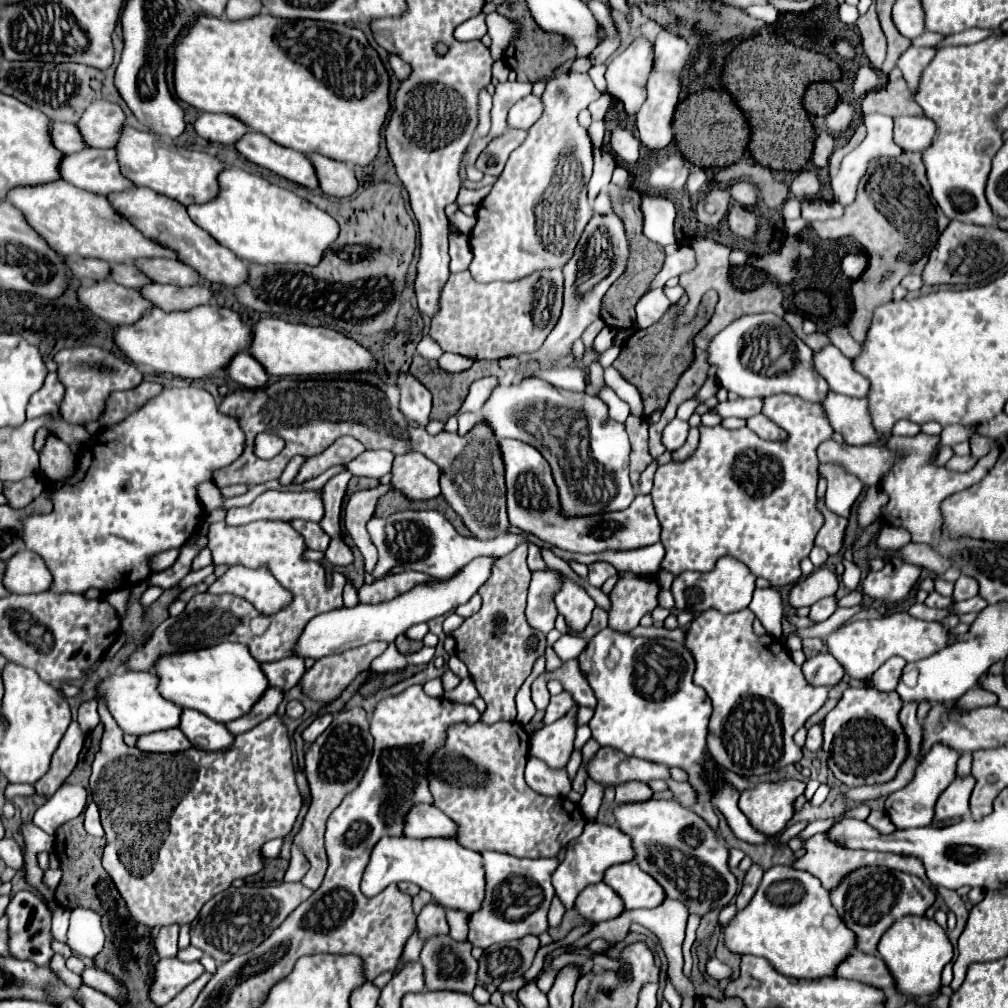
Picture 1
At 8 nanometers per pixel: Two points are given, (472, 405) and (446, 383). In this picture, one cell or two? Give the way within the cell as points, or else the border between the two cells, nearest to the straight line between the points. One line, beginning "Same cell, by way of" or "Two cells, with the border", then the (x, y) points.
Two cells, with the border (462, 410), (461, 407), (464, 403), (464, 400), (466, 399), (466, 396), (468, 395), (470, 386), (476, 380), (488, 376), (501, 377), (503, 379)

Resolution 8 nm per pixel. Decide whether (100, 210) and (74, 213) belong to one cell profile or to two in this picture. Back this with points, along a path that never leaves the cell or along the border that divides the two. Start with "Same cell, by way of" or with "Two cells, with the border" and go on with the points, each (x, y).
Same cell, by way of (87, 200)

